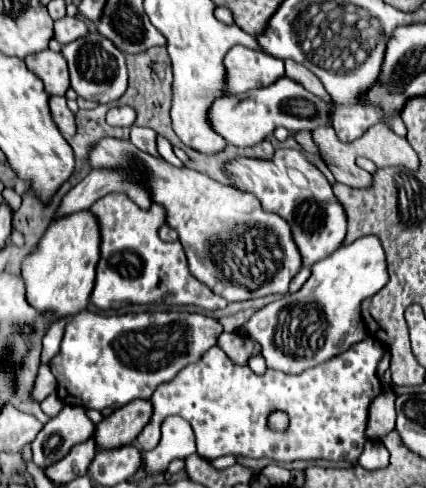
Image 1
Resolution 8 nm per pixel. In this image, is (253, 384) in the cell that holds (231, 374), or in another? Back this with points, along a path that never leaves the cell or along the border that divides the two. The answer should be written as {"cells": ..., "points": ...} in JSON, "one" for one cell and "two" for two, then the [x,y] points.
{"cells":"one","points":[[238,381]]}

